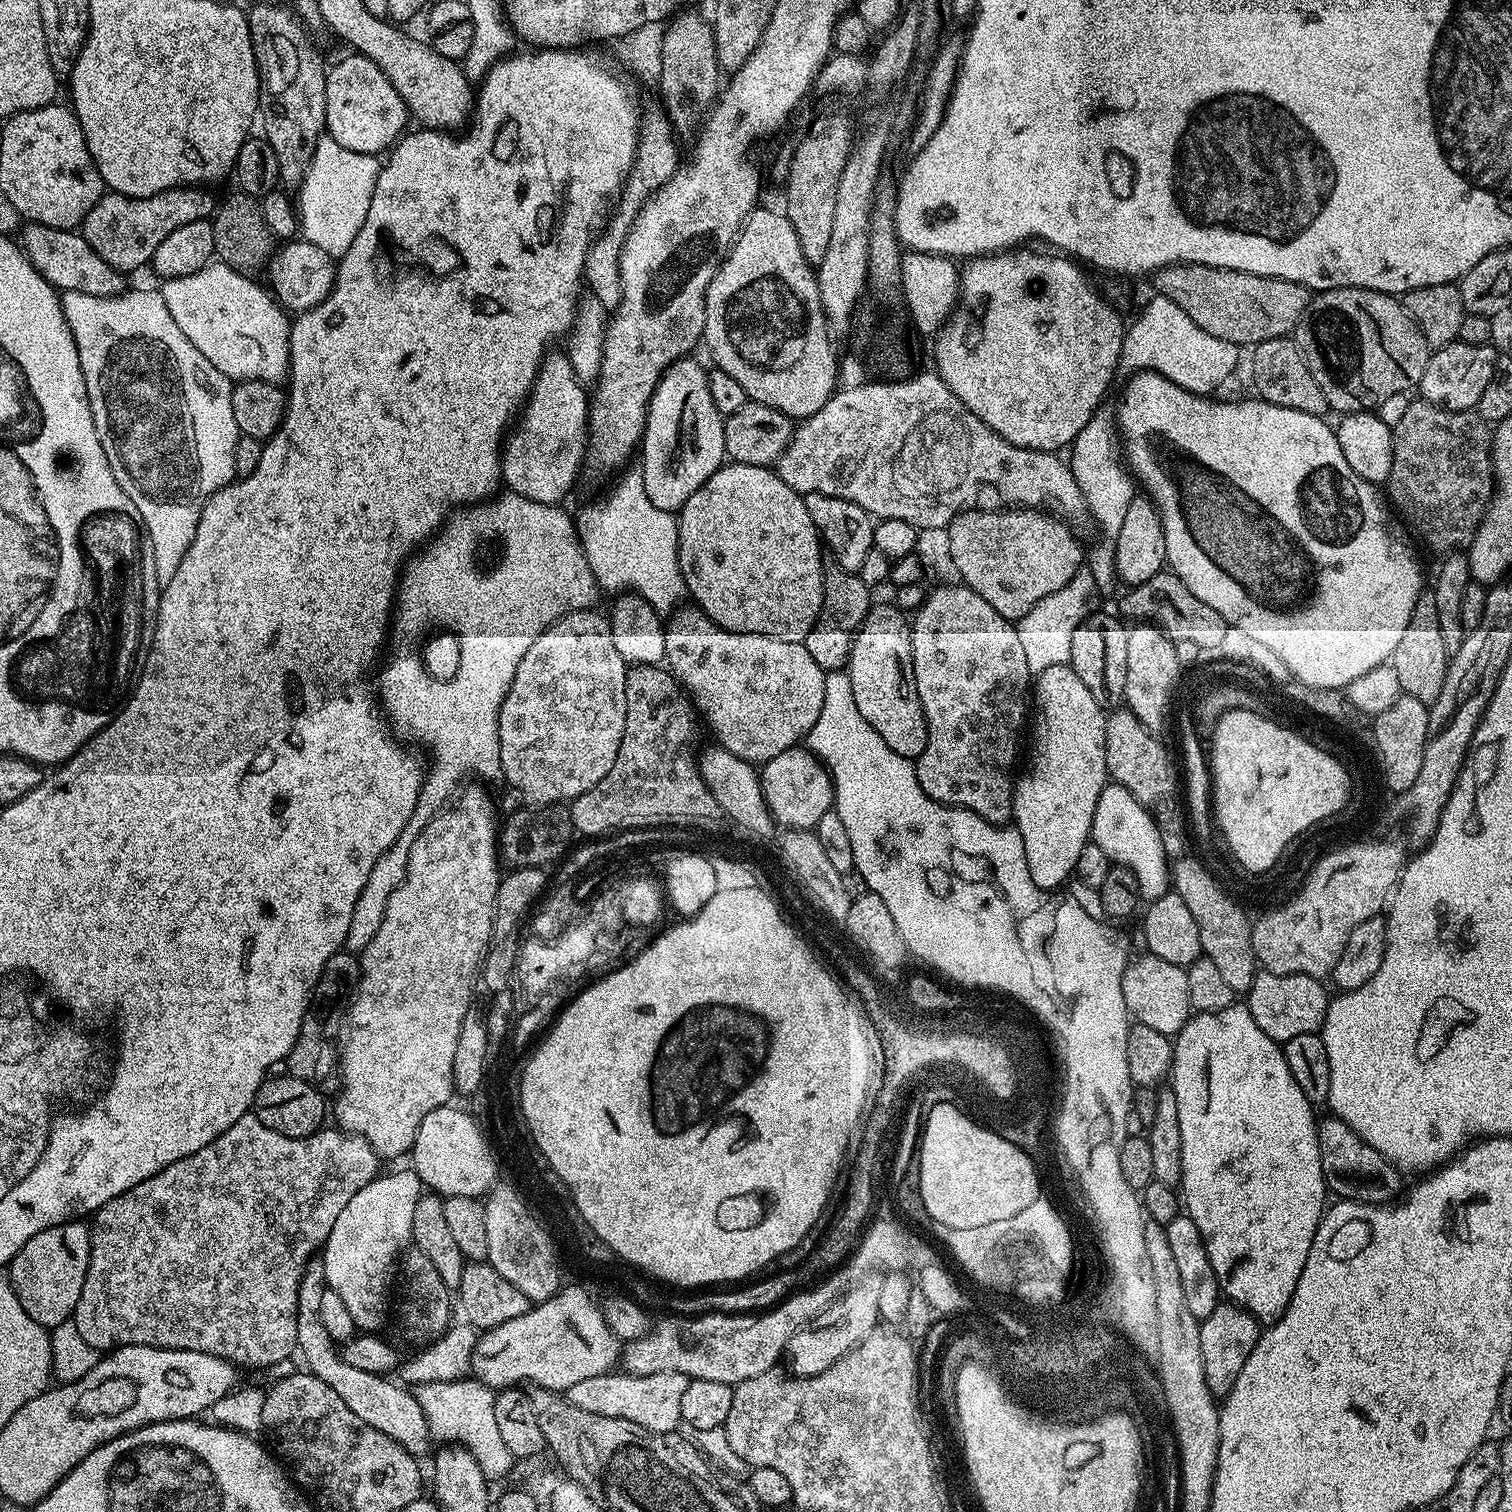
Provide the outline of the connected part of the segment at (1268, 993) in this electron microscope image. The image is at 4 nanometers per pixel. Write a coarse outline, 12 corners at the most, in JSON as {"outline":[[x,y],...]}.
{"outline":[[1260,970],[1246,1007],[1271,1040],[1319,1033],[1317,977]]}

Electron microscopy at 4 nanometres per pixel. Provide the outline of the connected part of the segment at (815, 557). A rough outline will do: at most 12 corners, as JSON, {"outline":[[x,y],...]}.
{"outline":[[725,463],[678,513],[718,626],[802,644],[822,541],[771,467]]}

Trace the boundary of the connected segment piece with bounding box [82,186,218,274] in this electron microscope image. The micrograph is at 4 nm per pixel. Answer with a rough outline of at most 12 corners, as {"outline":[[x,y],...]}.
{"outline":[[204,186],[146,198],[108,190],[82,235],[118,271],[151,261],[218,207]]}

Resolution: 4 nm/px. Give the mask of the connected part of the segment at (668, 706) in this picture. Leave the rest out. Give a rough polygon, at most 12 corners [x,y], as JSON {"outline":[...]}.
{"outline":[[667,667],[626,678],[618,758],[571,801],[584,838],[716,816],[694,705]]}

